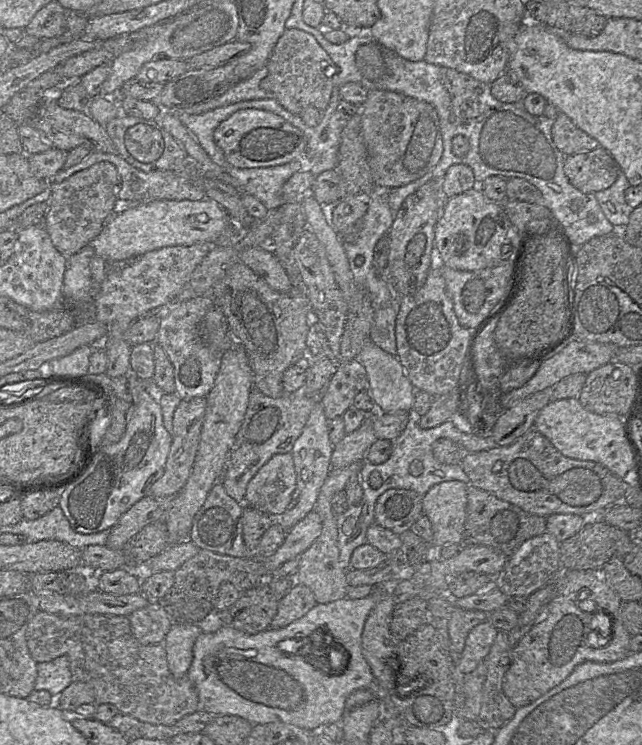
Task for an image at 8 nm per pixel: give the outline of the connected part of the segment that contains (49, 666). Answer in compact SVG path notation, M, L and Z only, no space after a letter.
M62 655L49 662L39 662L34 690L47 690L54 700L72 682L70 661L68 656Z

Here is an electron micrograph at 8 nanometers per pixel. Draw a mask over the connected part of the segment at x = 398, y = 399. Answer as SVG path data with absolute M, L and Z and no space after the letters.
M369 340L356 360L364 366L371 397L384 413L412 410L416 389L397 356L385 352Z

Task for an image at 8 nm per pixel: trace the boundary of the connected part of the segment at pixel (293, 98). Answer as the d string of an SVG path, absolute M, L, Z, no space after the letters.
M285 29L277 41L266 64L267 76L260 82L260 87L272 93L274 99L294 115L308 106L324 111L332 94L332 78L337 67L329 55L311 35L299 29Z

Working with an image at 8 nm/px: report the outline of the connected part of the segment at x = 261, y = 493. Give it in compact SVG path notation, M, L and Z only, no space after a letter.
M276 454L248 482L244 504L277 518L286 510L295 488L292 454Z

